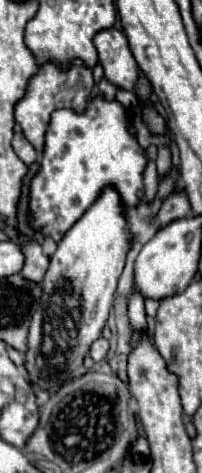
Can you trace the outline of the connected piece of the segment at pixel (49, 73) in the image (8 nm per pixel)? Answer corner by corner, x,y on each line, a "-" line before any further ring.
76,61
72,65
72,69
62,71
60,67
46,63
44,67
40,67
40,71
30,79
28,83
28,91
26,95
18,101
16,105
16,123
20,123
26,139
32,143
32,147
42,153
44,151
44,137
46,137
46,129
50,123
50,115
58,109
70,109
74,113
84,113
92,95
92,87
94,87
94,79
92,79
92,71
82,67
80,61

